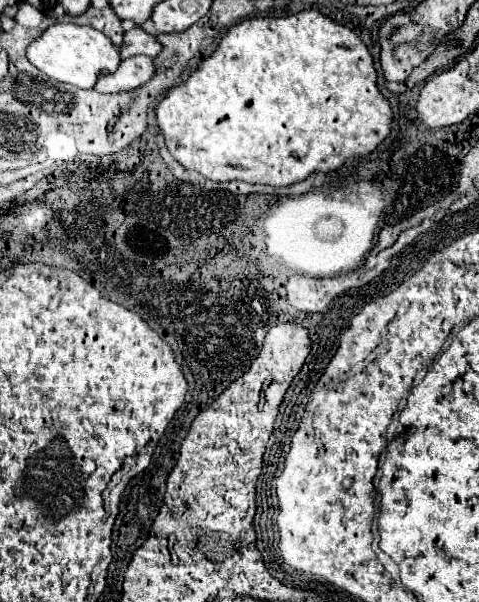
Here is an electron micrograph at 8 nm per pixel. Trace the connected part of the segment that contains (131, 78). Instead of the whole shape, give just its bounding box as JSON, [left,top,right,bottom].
[95,55,153,93]

